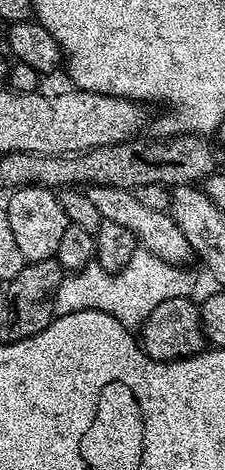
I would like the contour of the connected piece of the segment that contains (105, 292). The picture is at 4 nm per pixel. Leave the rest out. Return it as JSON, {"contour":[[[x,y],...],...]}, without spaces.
{"contour":[[[140,247],[136,248],[124,269],[119,271],[107,271],[99,263],[92,261],[64,274],[61,285],[55,291],[55,315],[67,316],[69,313],[83,311],[103,312],[121,321],[128,329],[138,328],[162,301],[193,295],[195,277],[187,269],[180,264],[162,261]]]}

